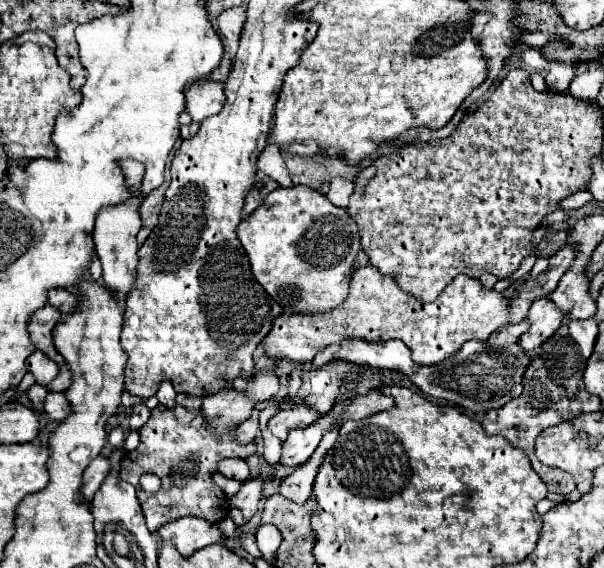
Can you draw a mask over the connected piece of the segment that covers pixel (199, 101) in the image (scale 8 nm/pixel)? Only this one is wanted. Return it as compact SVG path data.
M204 77L204 81L192 81L192 85L188 85L184 95L186 95L186 113L198 123L210 115L220 113L226 101L222 83L210 77Z

